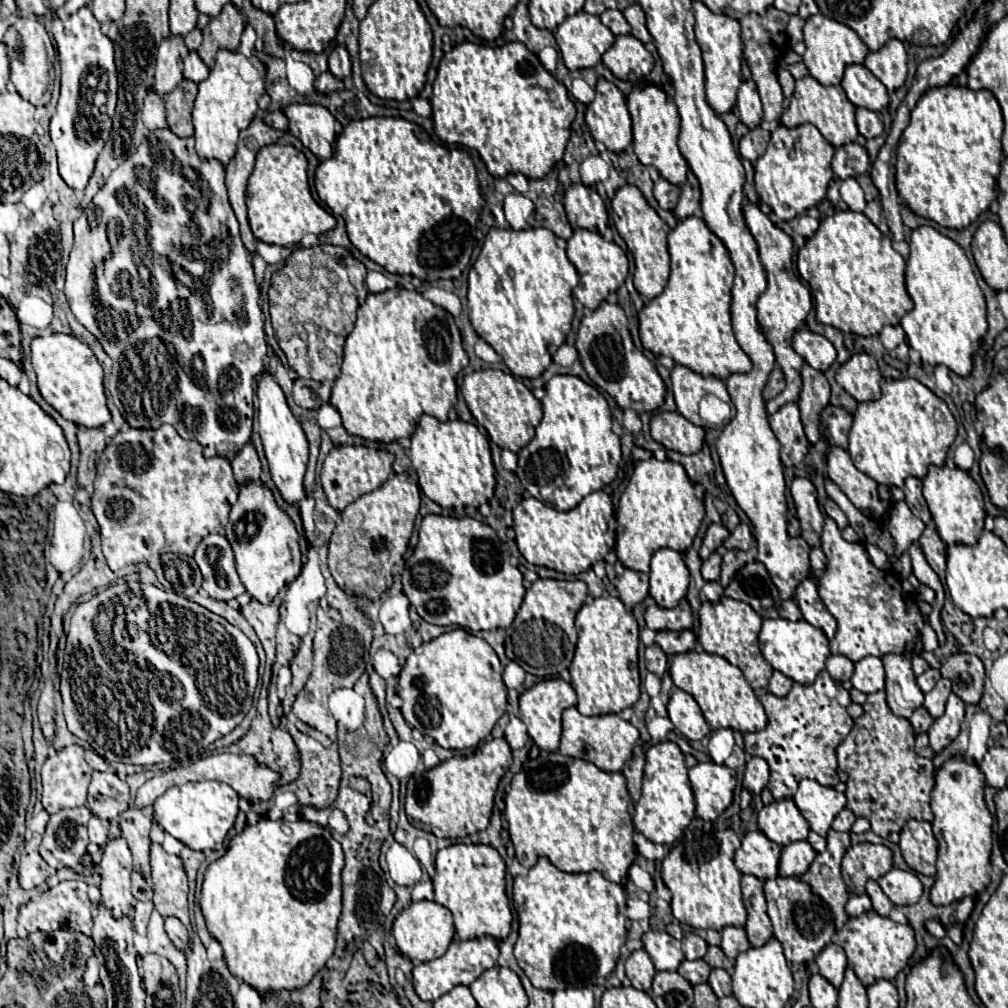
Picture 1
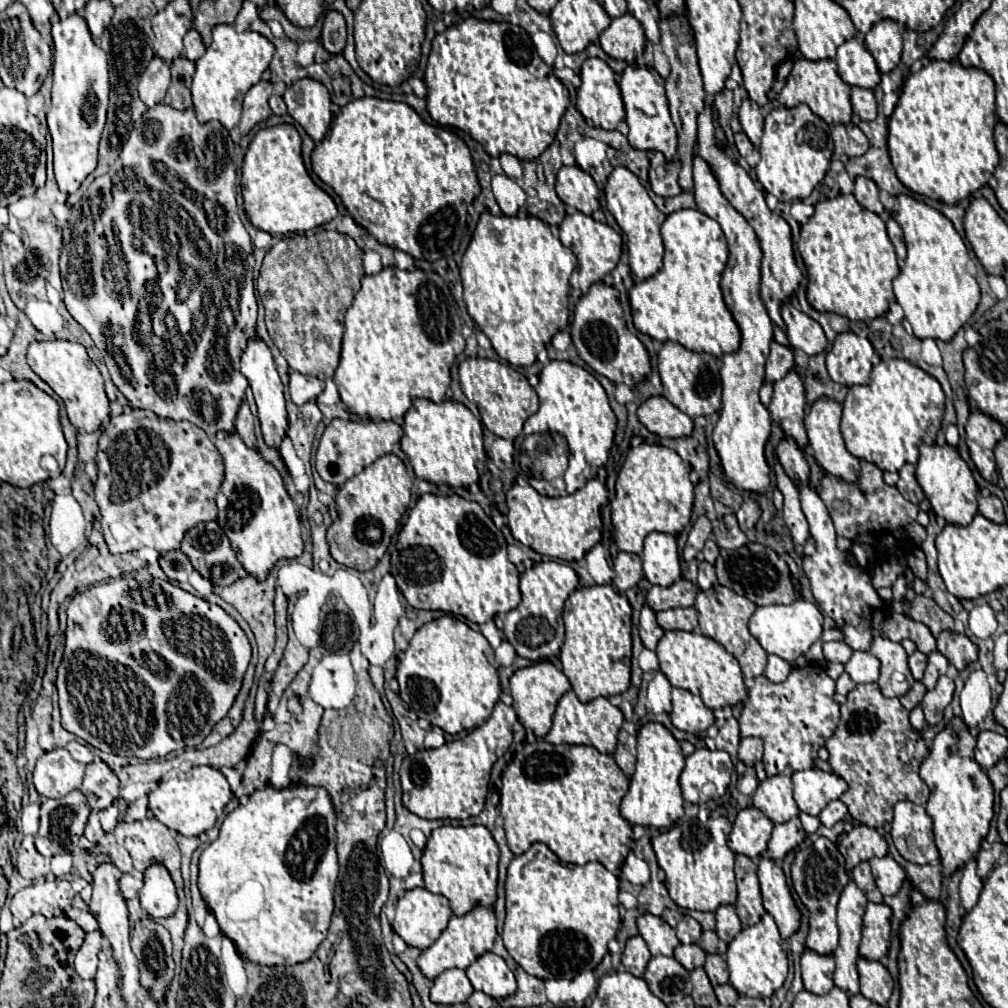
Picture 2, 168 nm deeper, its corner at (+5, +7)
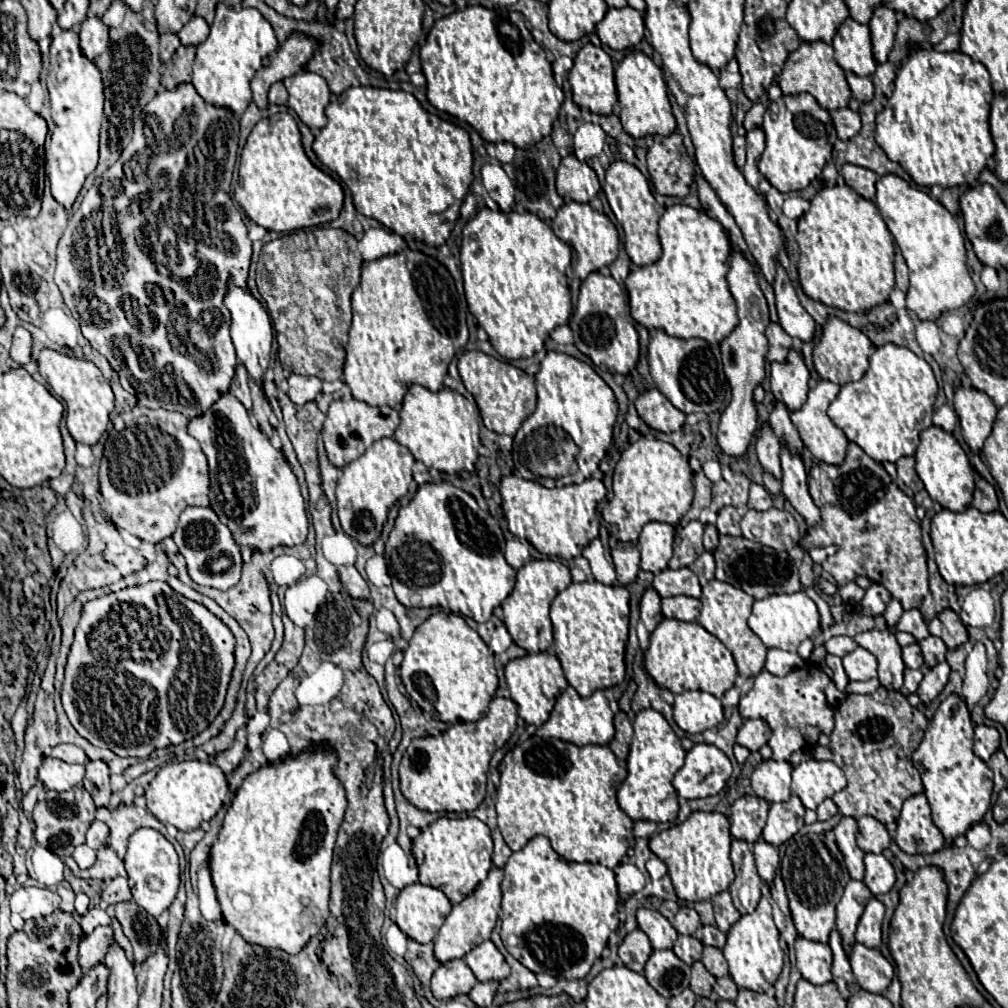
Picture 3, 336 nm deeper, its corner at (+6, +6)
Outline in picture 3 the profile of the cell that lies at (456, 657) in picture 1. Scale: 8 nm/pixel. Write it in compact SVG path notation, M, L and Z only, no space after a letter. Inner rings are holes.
M444 611L430 615L414 631L404 651L400 679L406 697L442 723L480 721L488 713L494 691L498 689L494 653L460 615Z

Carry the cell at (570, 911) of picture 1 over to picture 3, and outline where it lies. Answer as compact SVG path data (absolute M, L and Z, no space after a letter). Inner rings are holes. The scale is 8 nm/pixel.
M542 835L530 839L526 843L524 849L516 851L510 855L506 867L504 867L504 881L502 881L502 929L500 929L500 937L504 941L504 947L508 949L508 953L514 959L520 959L520 963L524 963L524 967L528 967L532 973L548 973L552 977L564 977L564 979L582 979L588 975L592 963L602 955L610 933L618 927L618 889L616 889L616 879L614 873L600 865L600 863L572 863L572 861L564 861L550 845L550 841Z

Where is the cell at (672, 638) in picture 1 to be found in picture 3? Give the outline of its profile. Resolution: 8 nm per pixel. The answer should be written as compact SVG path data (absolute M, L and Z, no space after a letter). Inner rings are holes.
M684 595L662 599L662 615L668 619L692 623L698 619L698 613L700 613L698 607L700 607L700 599L692 599Z

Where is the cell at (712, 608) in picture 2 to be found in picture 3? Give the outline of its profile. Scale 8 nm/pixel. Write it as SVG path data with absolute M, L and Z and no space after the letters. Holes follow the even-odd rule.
M718 579L708 581L708 585L702 587L702 611L698 617L698 623L712 633L714 637L718 637L734 655L734 661L738 665L738 675L740 677L756 677L762 669L764 669L764 659L766 659L766 647L764 643L752 633L752 629L748 627L746 619L752 611L752 603L754 599L750 595L746 595L742 589L732 587L730 583L722 583Z

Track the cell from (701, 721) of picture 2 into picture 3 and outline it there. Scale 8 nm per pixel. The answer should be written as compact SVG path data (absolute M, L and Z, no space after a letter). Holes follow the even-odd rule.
M684 691L674 695L674 721L686 733L714 729L724 719L720 699L702 691Z

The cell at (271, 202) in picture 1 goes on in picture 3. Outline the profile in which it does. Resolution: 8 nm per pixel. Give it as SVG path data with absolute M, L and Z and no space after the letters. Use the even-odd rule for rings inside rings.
M278 113L256 123L248 135L242 149L234 199L260 227L288 233L304 227L326 225L336 219L342 209L344 193L330 175L314 167L306 157L294 117L288 113Z

